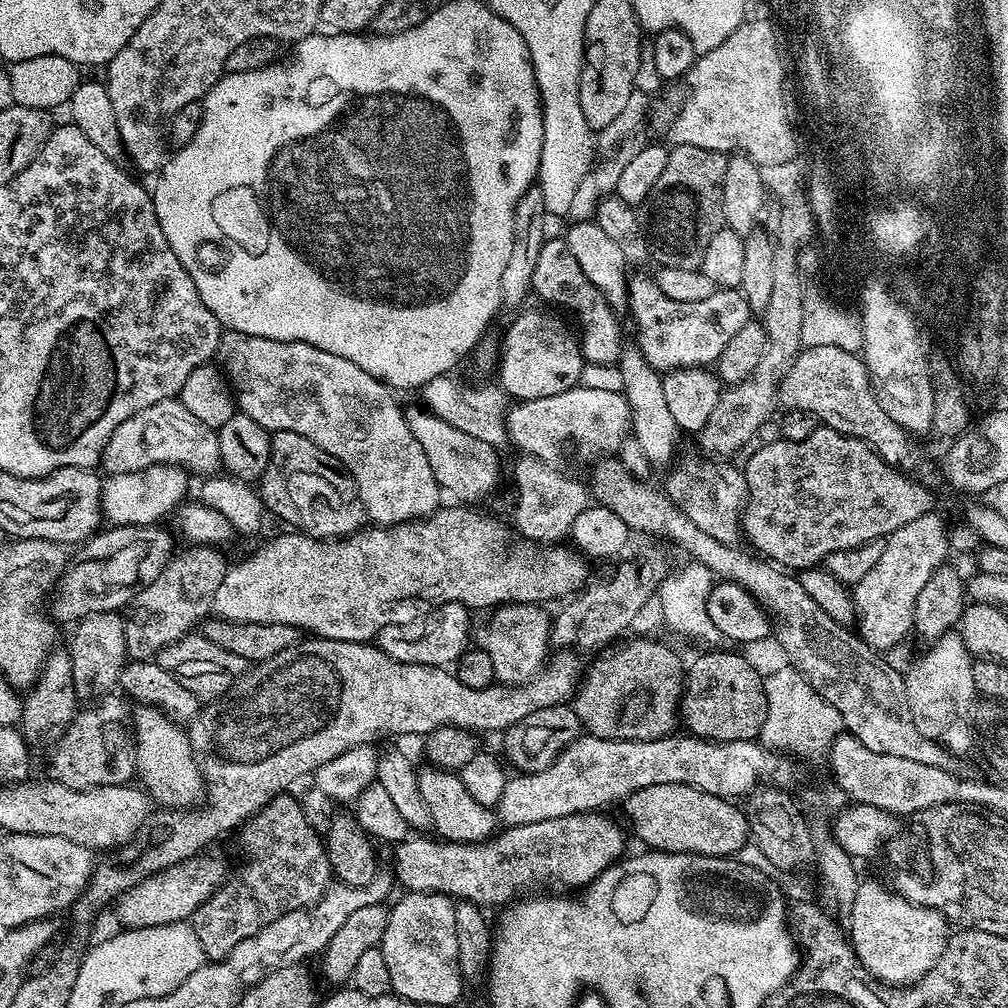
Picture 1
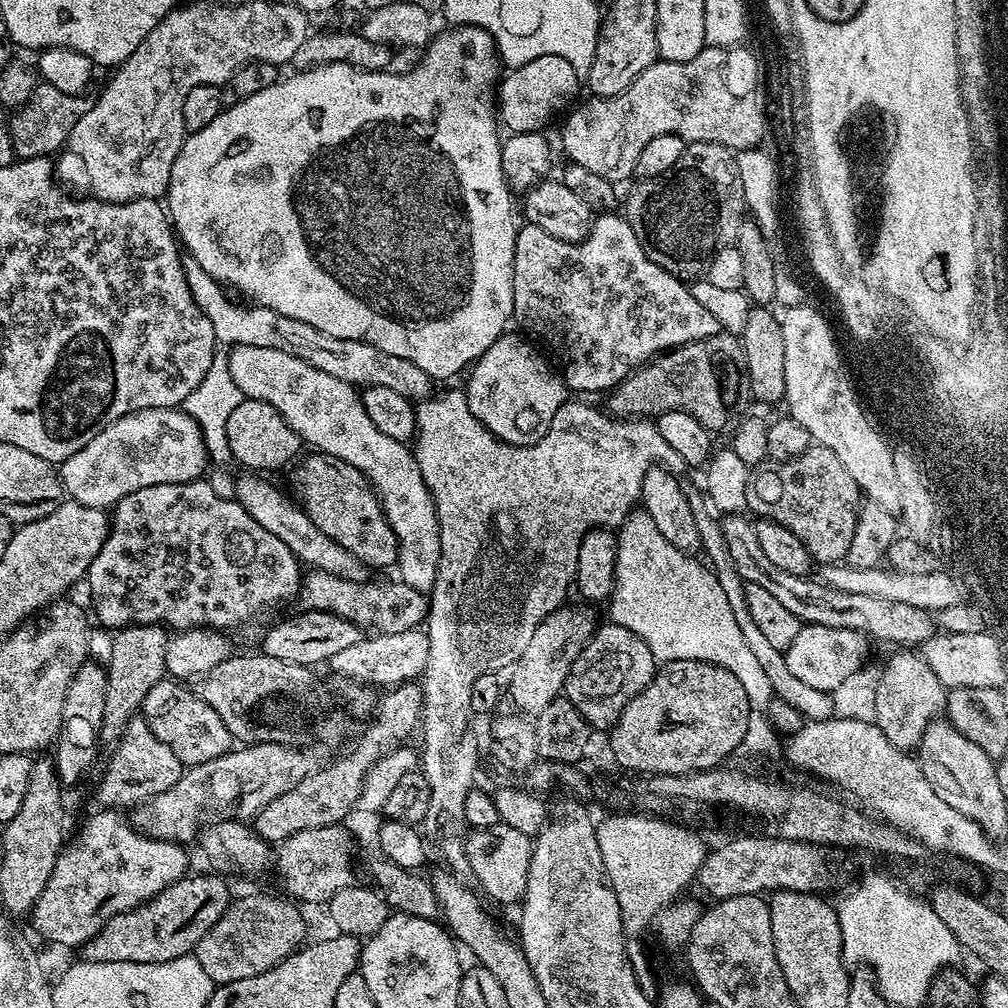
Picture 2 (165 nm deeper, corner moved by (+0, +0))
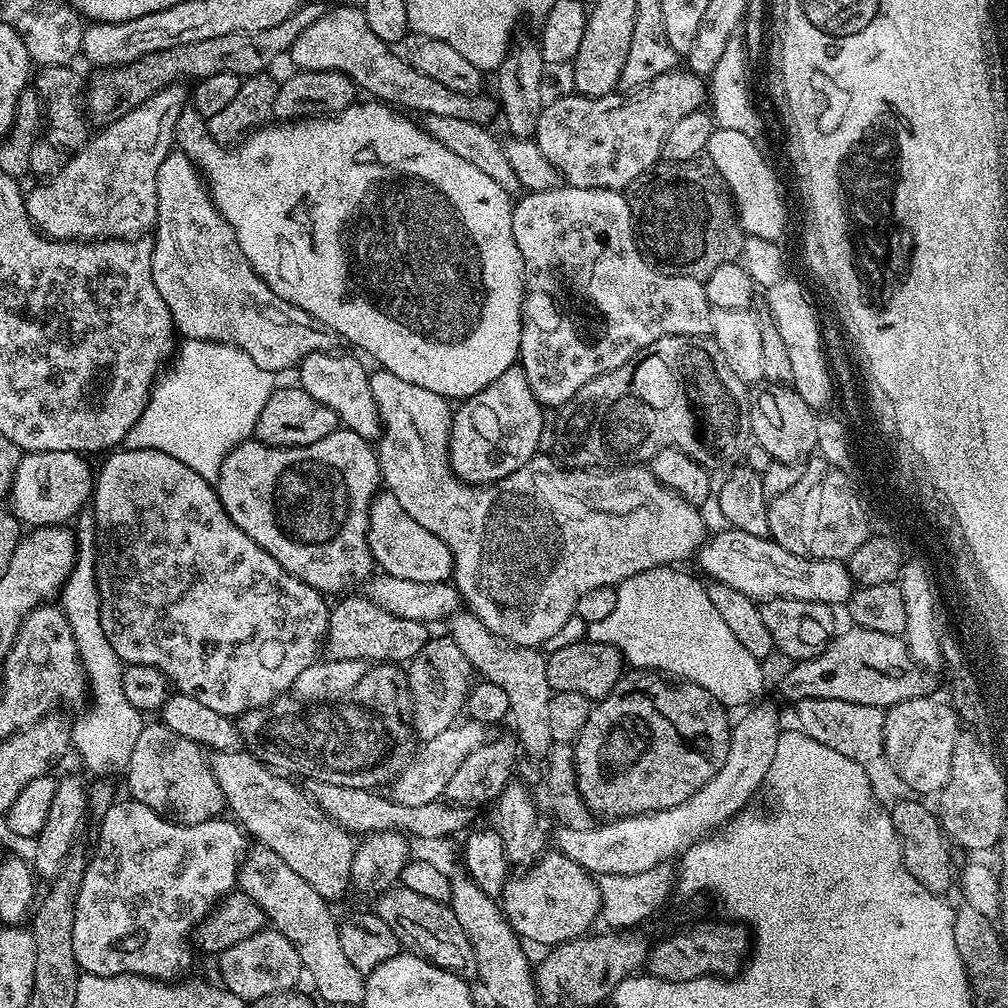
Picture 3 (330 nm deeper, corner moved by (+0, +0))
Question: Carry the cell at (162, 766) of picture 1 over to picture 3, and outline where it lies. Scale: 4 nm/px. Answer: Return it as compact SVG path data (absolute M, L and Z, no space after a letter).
M256 846L243 857L238 873L239 891L246 893L250 898L254 898L254 902L258 902L258 906L263 910L267 923L277 928L279 935L283 939L288 940L294 950L298 950L298 958L300 959L300 967L312 979L312 984L316 987L316 992L328 1004L356 1004L356 1006L364 1003L364 981L365 973L354 970L354 966L350 966L350 962L346 959L346 953L342 950L342 942L340 941L340 929L338 920L332 917L329 901L318 894L318 890L314 890L314 886L310 886L310 882L306 882L306 878L301 878L298 874L294 874L294 870L290 870L290 866L286 866L286 862L282 862L282 858L278 858L278 854L274 854L274 850L263 846Z

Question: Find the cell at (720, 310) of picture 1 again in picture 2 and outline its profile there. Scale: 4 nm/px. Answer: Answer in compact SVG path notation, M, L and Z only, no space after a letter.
M612 210L597 215L588 236L577 244L559 241L530 223L517 231L512 314L525 333L536 331L552 347L565 385L576 392L607 393L649 360L721 331L718 318L694 299L691 287L662 270L658 262L650 262L634 230L630 230L630 222Z

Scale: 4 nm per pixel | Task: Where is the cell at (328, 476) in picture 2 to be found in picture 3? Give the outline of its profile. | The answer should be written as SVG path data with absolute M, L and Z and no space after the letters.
M380 490L373 495L371 504L368 505L368 549L372 555L375 567L381 573L393 576L394 578L406 578L410 582L434 582L443 584L451 577L452 574L452 555L448 547L438 534L430 534L426 526L419 522L414 522L406 510L402 510L402 505L398 503L398 498L387 490Z

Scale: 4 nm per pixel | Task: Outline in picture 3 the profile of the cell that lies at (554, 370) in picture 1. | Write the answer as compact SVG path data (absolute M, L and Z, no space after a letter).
M519 366L507 368L490 386L459 401L453 411L448 439L448 465L452 473L467 484L493 484L506 478L506 474L514 474L518 466L537 455L536 447L544 432L544 415L545 409L534 398L523 370Z

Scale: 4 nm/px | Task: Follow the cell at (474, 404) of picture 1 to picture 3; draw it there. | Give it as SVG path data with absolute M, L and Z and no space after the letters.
M169 152L162 166L158 166L156 193L154 286L158 286L158 294L166 302L166 310L170 310L172 324L181 337L234 346L250 354L262 370L273 374L295 369L310 354L337 347L338 337L330 326L278 298L246 262L232 227L216 209L204 177L185 152Z

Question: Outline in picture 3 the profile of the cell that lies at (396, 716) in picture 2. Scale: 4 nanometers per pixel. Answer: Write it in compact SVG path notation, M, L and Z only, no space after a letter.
M441 634L429 638L426 646L422 646L422 650L418 650L418 654L407 661L406 675L412 695L410 727L417 741L435 738L461 719L468 689L474 683L474 669L451 636Z

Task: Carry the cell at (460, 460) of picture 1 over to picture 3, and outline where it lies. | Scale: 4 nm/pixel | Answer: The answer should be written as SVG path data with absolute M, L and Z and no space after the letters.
M340 350L330 352L315 352L298 365L300 372L299 387L310 394L310 398L318 398L322 406L328 406L334 410L341 425L348 428L354 434L358 434L363 440L369 442L379 441L380 438L380 415L370 394L368 385L369 373L352 356L343 356Z

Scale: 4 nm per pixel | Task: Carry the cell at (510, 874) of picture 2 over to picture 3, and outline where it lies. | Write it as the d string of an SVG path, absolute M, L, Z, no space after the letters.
M545 851L521 876L524 876L521 880L506 879L498 897L504 919L521 941L529 945L565 944L567 940L589 935L593 931L592 923L601 919L600 886L593 873L560 852Z

